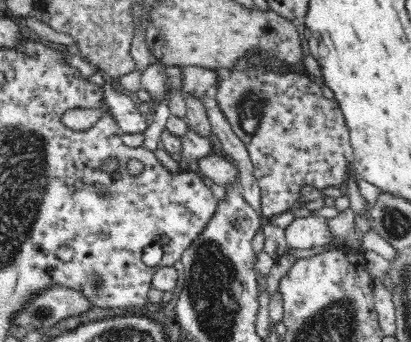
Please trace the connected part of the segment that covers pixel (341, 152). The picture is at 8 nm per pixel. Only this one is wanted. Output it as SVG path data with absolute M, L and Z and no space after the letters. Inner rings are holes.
M262 56L244 58L233 68L231 72L226 69L216 71L219 79L215 98L250 156L252 171L261 189L262 211L268 220L260 229L265 235L263 251L275 261L286 254L288 247L285 229L271 221L298 202L298 193L304 185L312 185L318 190L324 187L341 187L346 182L348 171L352 169L354 148L349 140L349 129L339 102L336 98L326 98L321 87L316 82L312 83L303 71L292 73L287 70L286 73L278 73L278 69L267 65Z

